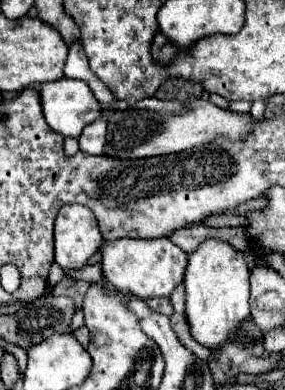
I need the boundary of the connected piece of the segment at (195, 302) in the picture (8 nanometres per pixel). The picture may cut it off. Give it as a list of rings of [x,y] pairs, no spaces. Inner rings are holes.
[[[205,239],[191,255],[185,271],[187,321],[191,335],[203,347],[217,347],[243,319],[249,317],[249,265],[247,257],[223,239]]]

